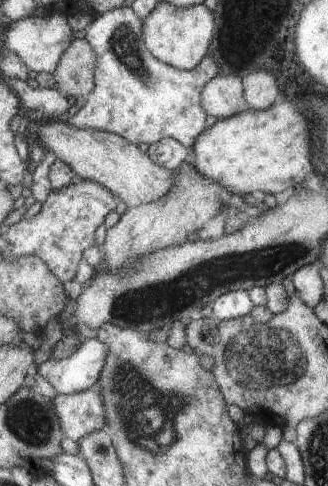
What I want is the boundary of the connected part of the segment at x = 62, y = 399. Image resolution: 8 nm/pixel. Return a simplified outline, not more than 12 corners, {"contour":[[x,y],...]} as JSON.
{"contour":[[96,387],[52,399],[65,437],[106,430]]}

